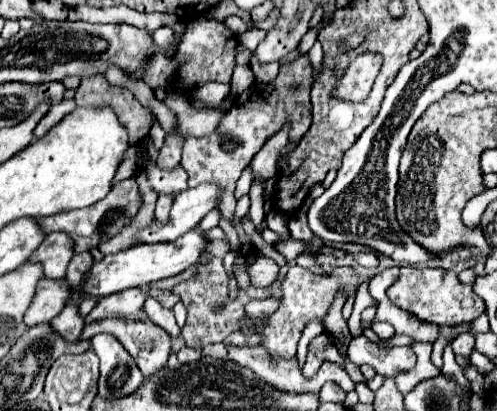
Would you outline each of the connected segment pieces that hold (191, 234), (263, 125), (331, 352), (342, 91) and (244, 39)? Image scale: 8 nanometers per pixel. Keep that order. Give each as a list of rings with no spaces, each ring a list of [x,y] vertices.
[[[196,227],[172,243],[138,243],[116,255],[106,255],[100,263],[92,265],[86,281],[82,283],[82,295],[84,297],[86,295],[92,295],[92,297],[112,295],[112,293],[124,291],[128,287],[140,287],[140,285],[146,285],[152,281],[160,281],[160,279],[178,275],[184,269],[198,263],[200,255],[206,251],[206,245],[208,245],[208,239],[204,237],[204,231],[200,227]]]
[[[300,55],[294,61],[282,63],[280,73],[274,83],[266,85],[264,91],[268,93],[250,93],[250,109],[230,109],[216,133],[206,137],[188,137],[184,143],[184,153],[180,167],[188,173],[188,185],[196,187],[198,183],[220,183],[226,189],[226,195],[222,197],[220,211],[224,219],[230,223],[234,221],[234,185],[242,173],[242,169],[250,163],[250,159],[260,151],[264,141],[280,131],[280,127],[290,121],[290,145],[284,149],[286,153],[302,139],[302,135],[308,131],[312,123],[312,105],[310,105],[310,85],[312,85],[312,67],[308,61],[308,55]]]
[[[322,333],[322,335],[318,335],[318,337],[310,343],[310,347],[308,347],[308,359],[306,359],[306,365],[302,367],[304,377],[316,375],[316,371],[320,369],[320,365],[322,365],[324,361],[344,365],[344,355],[340,355],[338,349],[336,349],[336,345],[334,345],[332,341],[328,341],[328,339],[324,337],[324,333]]]
[[[364,53],[350,63],[332,95],[356,103],[364,101],[368,97],[368,91],[372,91],[372,83],[378,73],[380,73],[380,55]]]
[[[254,29],[238,35],[238,39],[240,39],[240,43],[242,43],[246,49],[254,51],[254,49],[258,47],[258,43],[264,39],[266,33],[268,33],[268,31],[264,31],[264,29]]]

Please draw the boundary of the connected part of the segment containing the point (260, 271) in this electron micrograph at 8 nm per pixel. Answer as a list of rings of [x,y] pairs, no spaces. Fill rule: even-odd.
[[[258,255],[256,261],[248,267],[248,277],[252,287],[268,287],[278,279],[278,265],[274,259]]]

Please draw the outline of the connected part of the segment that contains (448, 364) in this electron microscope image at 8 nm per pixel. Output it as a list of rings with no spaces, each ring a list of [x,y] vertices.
[[[446,347],[446,349],[444,349],[444,362],[441,373],[444,373],[446,377],[454,377],[454,379],[456,379],[460,385],[468,387],[468,379],[464,377],[464,373],[462,373],[460,365],[456,363],[454,353],[452,353],[452,349],[450,349],[450,347]]]

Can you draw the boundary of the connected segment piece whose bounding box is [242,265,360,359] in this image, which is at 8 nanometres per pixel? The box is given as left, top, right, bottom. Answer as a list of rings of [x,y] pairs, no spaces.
[[[292,265],[288,269],[288,273],[280,279],[280,291],[282,291],[282,297],[280,297],[280,307],[264,317],[264,319],[258,319],[258,321],[252,321],[250,315],[244,315],[242,323],[252,327],[252,331],[256,335],[262,337],[260,345],[270,353],[270,355],[278,355],[280,359],[292,359],[296,355],[296,345],[302,337],[302,331],[304,327],[310,323],[310,321],[320,321],[324,323],[324,317],[330,309],[330,305],[334,303],[336,295],[342,291],[346,297],[350,295],[356,295],[358,291],[358,285],[360,285],[360,275],[356,273],[354,267],[336,267],[332,273],[326,273],[326,275],[316,275],[312,273],[310,269],[306,267],[300,267],[300,265]]]

